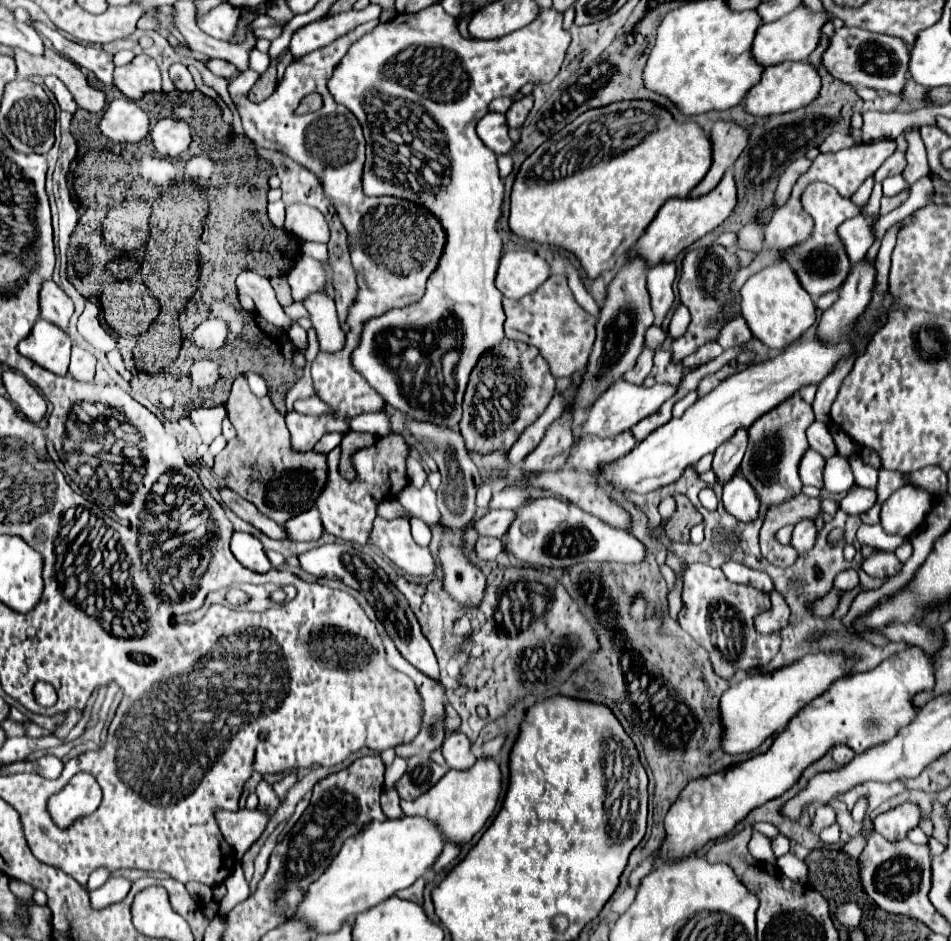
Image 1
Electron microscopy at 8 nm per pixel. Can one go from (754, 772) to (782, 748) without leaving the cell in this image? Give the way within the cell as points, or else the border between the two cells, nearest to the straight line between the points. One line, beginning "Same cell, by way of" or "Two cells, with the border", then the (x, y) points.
Same cell, by way of (755, 772)

